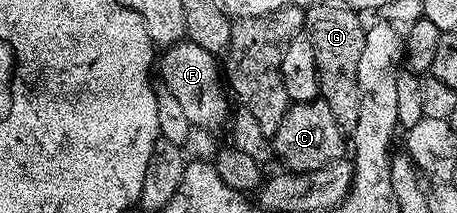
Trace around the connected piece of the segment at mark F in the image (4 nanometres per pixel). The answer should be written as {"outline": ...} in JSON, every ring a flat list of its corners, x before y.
{"outline":[[184,38,182,43,175,43,173,46,166,48,157,59,158,78,173,93,173,97,177,97,177,102,185,112,185,117,189,117,191,126,195,129,199,129,199,127,219,127,223,122,224,126,229,119,229,111,227,115,227,95,229,99,229,91,225,86,224,76,223,79,219,76,219,63,215,59,218,59,216,52,197,45,189,38]]}

